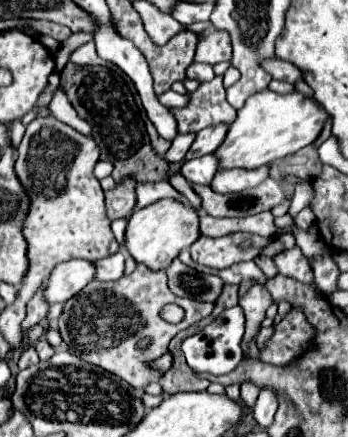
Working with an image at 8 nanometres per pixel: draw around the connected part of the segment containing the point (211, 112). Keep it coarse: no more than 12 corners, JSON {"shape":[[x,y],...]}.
{"shape":[[223,76],[202,82],[186,106],[170,108],[178,134],[232,124]]}

